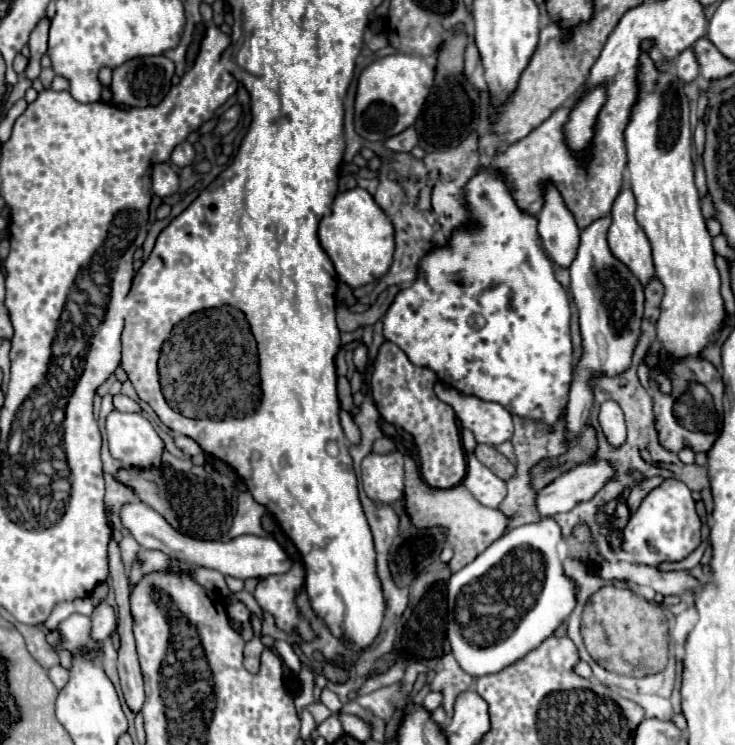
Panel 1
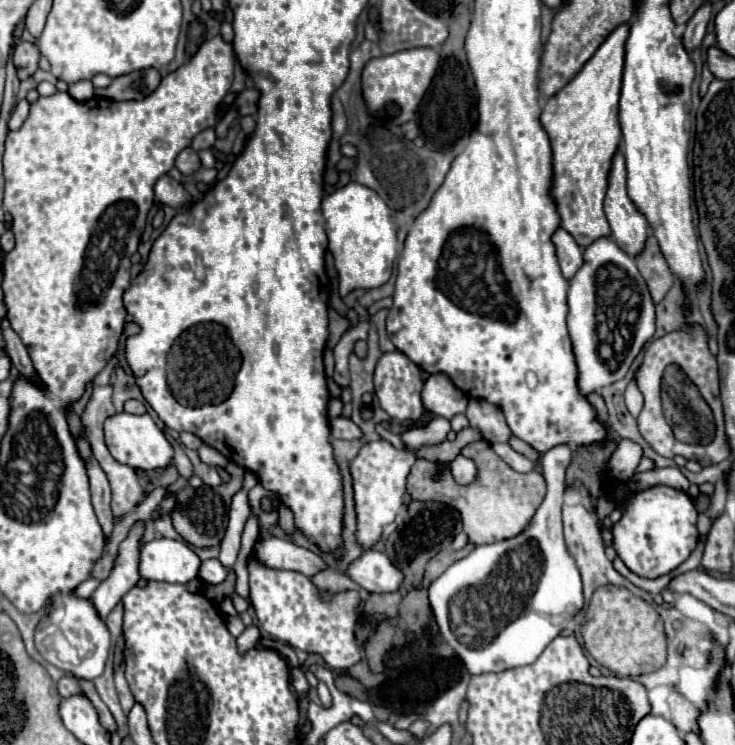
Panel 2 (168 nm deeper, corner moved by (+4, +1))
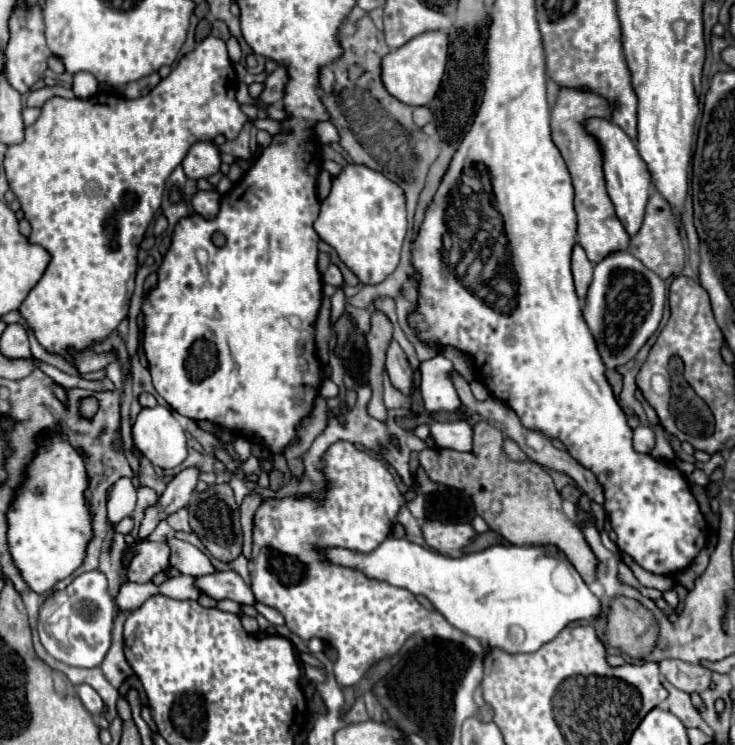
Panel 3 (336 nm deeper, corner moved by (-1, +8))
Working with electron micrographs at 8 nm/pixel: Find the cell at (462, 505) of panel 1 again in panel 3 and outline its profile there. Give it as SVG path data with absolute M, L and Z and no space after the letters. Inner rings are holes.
M479 421L473 425L473 453L461 453L453 449L423 449L419 453L419 463L425 469L427 475L435 483L443 483L449 487L457 487L465 491L473 503L475 513L485 519L491 531L501 535L505 541L513 545L557 545L567 555L567 559L573 563L573 567L581 573L581 577L591 583L595 581L595 565L597 559L591 549L587 549L585 537L581 529L565 517L561 511L561 495L553 485L553 479L547 475L547 471L533 463L513 463L501 449L503 445L503 433L497 425L489 421ZM499 501L501 511L493 513L491 503Z

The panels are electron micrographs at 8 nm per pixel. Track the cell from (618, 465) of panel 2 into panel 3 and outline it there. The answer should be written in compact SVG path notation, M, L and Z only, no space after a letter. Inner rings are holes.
M639 425L635 431L633 431L633 449L637 453L649 453L655 445L655 433L645 427L645 425Z

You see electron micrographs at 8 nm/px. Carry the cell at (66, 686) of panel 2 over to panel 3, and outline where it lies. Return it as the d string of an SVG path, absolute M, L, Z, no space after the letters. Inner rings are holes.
M87 683L77 685L77 695L79 695L79 699L83 701L85 709L87 709L93 717L99 717L99 715L101 715L101 711L103 711L103 699L99 697L99 693L97 693L91 685L87 685Z

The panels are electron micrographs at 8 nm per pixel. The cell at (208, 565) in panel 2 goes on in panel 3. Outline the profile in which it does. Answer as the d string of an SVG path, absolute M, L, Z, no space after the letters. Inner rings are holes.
M169 539L167 541L171 547L171 567L175 567L179 573L185 575L193 575L193 577L203 577L203 575L211 575L215 573L215 567L211 563L211 559L201 553L197 547L179 541L179 539Z

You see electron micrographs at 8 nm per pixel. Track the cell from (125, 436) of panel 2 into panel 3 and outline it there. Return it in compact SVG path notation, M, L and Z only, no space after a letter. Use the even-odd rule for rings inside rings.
M167 407L141 409L131 427L133 445L157 467L173 469L187 457L185 433Z

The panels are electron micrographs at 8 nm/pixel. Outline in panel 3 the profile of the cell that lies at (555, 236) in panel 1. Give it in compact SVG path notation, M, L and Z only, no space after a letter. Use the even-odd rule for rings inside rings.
M575 243L573 255L571 255L571 269L573 269L573 279L575 279L575 289L577 295L585 295L589 287L589 279L593 275L593 263L587 259L583 247Z

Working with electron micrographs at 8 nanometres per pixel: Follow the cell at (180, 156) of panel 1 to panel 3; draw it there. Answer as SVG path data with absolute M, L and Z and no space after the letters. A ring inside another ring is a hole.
M199 141L189 149L181 165L189 179L209 177L219 171L219 165L221 165L219 151L211 141Z

